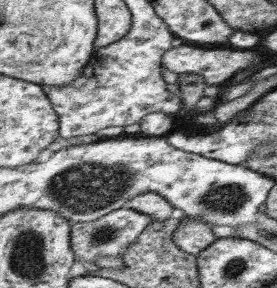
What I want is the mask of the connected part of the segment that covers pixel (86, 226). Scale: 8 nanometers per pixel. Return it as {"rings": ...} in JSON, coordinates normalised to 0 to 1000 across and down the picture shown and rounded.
{"rings":[[[440,715],[343,771],[278,771],[260,781],[260,858],[274,885],[343,913],[361,889],[430,896],[484,826],[531,785],[549,781],[542,750]]]}

